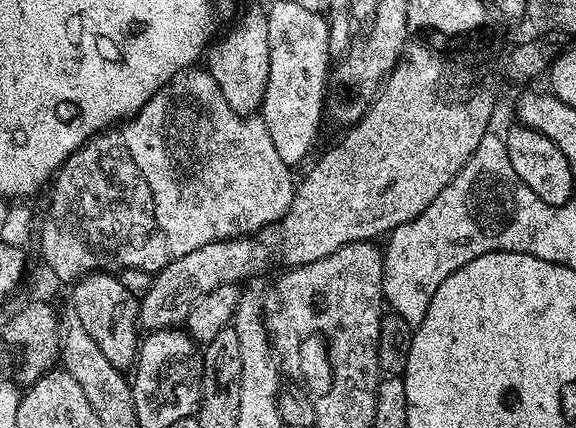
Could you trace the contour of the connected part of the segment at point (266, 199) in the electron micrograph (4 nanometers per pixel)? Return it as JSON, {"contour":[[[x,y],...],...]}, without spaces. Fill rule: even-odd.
{"contour":[[[205,69],[197,70],[180,71],[173,82],[165,84],[161,90],[153,94],[147,101],[147,105],[143,105],[143,109],[139,109],[136,115],[128,120],[123,127],[125,144],[127,149],[131,149],[131,157],[135,157],[135,165],[139,165],[139,169],[151,189],[155,221],[167,241],[170,256],[173,257],[192,253],[194,249],[199,249],[203,245],[211,245],[217,239],[249,237],[264,227],[271,227],[280,223],[291,205],[295,190],[294,172],[285,164],[283,157],[279,157],[279,153],[275,150],[275,144],[271,142],[271,133],[267,133],[265,122],[259,117],[246,117],[235,113],[235,109],[231,109],[231,105],[227,105],[227,97],[223,97],[223,93],[219,93],[219,85],[213,80],[212,74]]]}

